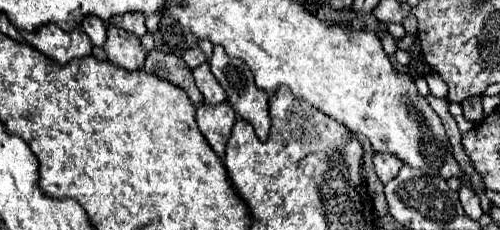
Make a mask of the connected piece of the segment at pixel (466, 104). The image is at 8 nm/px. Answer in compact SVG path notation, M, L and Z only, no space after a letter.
M472 96L472 98L466 98L462 102L462 108L464 108L464 118L470 120L470 122L478 122L484 114L482 110L482 98L480 96Z

